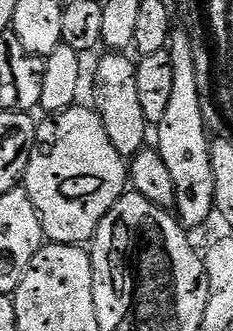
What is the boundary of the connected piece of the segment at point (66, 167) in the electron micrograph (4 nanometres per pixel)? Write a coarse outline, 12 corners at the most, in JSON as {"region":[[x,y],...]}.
{"region":[[97,110],[38,122],[24,189],[51,243],[93,239],[128,162]]}

